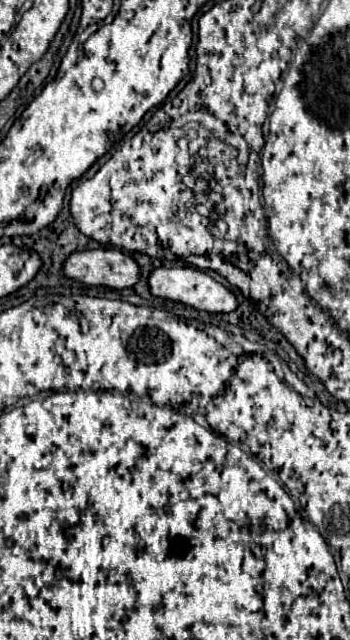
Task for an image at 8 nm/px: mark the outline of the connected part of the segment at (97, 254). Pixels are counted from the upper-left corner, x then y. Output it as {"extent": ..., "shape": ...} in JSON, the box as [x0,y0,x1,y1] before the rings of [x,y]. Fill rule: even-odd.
{"extent":[63,247,141,289],"shape":[[[111,247],[71,253],[63,265],[63,273],[79,283],[103,285],[111,289],[133,287],[141,277],[137,261],[129,253]]]}

